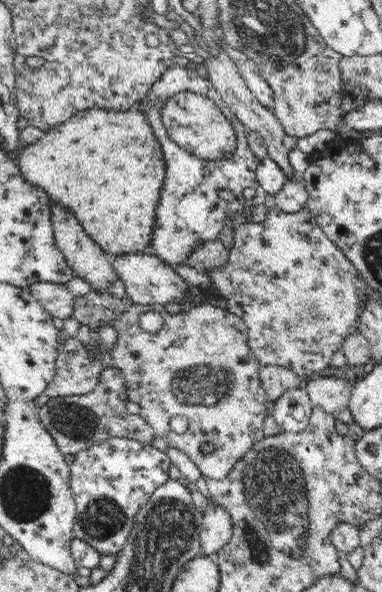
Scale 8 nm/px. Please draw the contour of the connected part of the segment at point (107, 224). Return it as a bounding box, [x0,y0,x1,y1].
[16,108,166,256]

